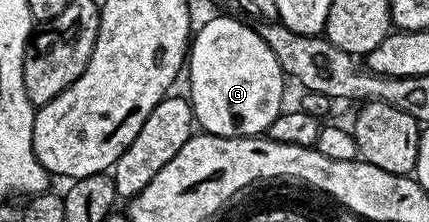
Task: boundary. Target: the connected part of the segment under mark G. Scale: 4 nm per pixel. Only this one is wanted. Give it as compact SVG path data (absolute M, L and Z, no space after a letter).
M219 17L193 34L193 41L189 47L189 75L189 101L193 107L194 121L203 122L204 131L222 138L256 137L260 132L266 131L276 114L284 109L285 75L281 64L277 64L273 52L269 52L267 45L260 42L258 33L253 32L252 27L250 30L249 27L242 26L235 18Z

